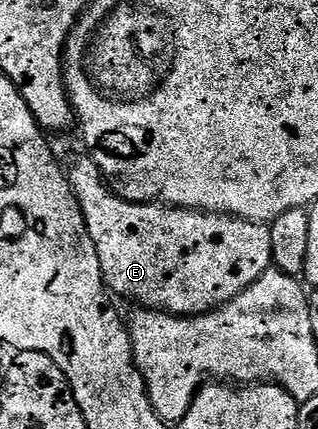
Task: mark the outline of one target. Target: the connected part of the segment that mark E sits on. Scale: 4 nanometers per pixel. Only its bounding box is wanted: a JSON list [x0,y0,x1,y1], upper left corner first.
[65,153,272,316]

